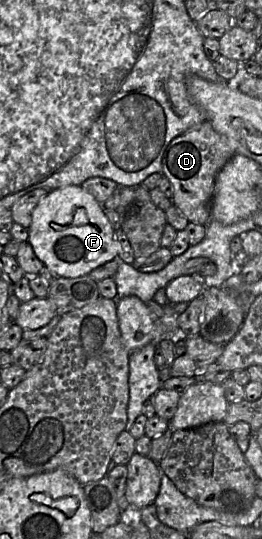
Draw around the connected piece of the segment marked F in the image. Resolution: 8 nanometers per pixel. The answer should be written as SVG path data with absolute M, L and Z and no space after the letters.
M81 185L65 186L48 192L34 208L32 221L27 229L27 242L34 253L46 268L59 277L76 278L87 275L119 253L119 242L104 213L103 204Z

